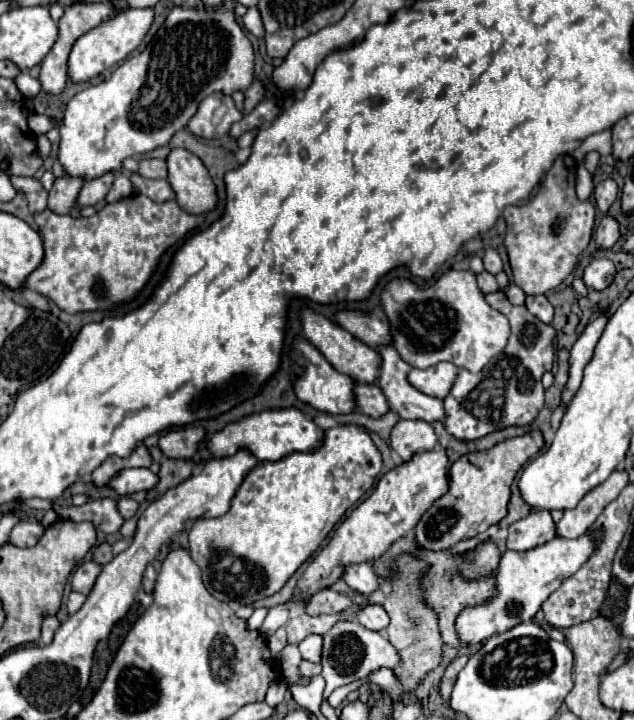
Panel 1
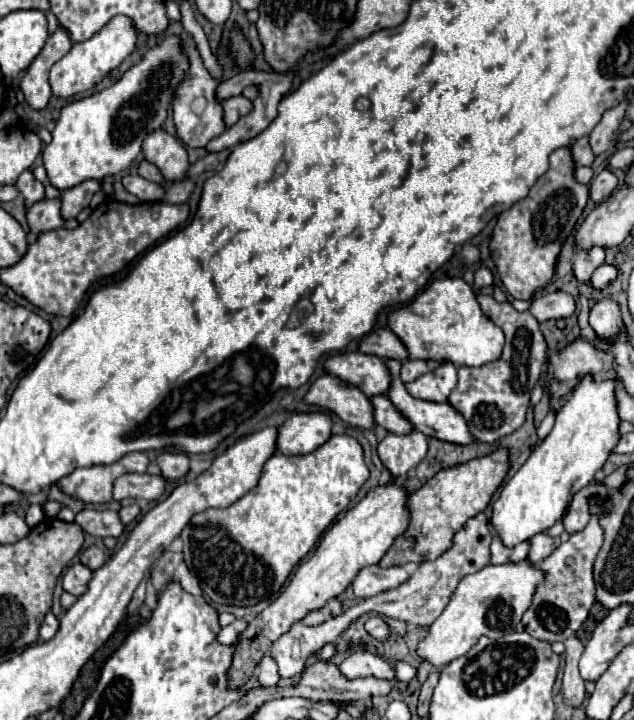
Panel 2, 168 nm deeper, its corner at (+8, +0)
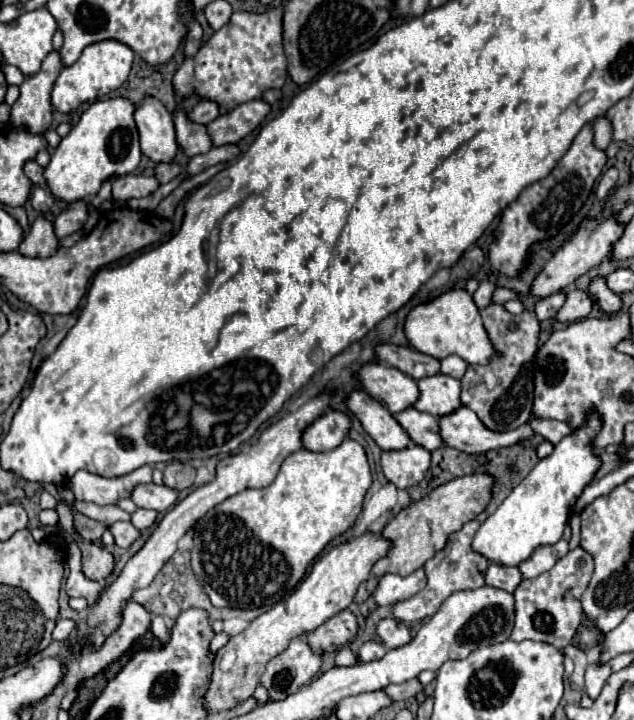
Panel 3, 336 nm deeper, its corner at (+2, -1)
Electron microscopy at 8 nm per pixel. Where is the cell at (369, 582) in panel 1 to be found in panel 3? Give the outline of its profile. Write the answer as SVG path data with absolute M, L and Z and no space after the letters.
M418 568L416 572L408 574L408 576L400 576L400 574L386 574L376 592L374 592L374 600L380 606L390 606L396 604L400 600L406 600L410 596L414 596L416 592L420 592L426 586L426 572L424 568Z

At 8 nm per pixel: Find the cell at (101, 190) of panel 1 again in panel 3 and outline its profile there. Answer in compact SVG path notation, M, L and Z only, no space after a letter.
M84 200L70 204L70 208L64 210L60 216L56 216L56 220L54 220L56 236L64 238L64 236L70 236L70 234L82 230L86 218L88 218L88 208L86 208Z

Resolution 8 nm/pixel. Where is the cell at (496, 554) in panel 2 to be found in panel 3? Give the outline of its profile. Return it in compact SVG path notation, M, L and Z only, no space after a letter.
M490 564L486 570L486 584L490 584L492 588L502 588L506 592L514 592L516 586L520 584L522 576L518 572L518 568L504 568L498 564Z

